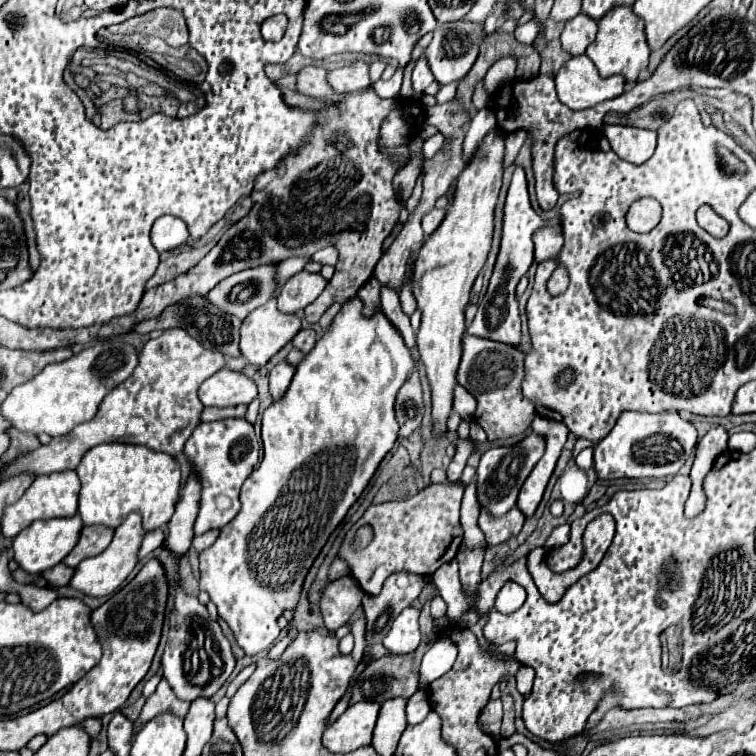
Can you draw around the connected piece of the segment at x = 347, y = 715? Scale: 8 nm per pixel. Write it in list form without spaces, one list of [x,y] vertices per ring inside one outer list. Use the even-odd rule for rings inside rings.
[[[358,702],[346,708],[346,712],[326,728],[322,742],[332,752],[354,752],[368,746],[372,740],[372,730],[376,726],[380,704],[378,702]]]

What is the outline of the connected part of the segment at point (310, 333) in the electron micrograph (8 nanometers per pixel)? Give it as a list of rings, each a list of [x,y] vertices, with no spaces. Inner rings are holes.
[[[302,328],[298,334],[294,336],[292,344],[294,344],[294,348],[298,348],[298,350],[302,350],[302,352],[306,352],[306,354],[308,354],[308,352],[314,348],[316,341],[316,330],[310,328]]]

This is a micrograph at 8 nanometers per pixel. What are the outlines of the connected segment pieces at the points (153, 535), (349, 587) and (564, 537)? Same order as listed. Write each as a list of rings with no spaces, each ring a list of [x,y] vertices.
[[[159,528],[148,532],[148,534],[144,536],[144,542],[142,542],[142,548],[140,548],[140,558],[148,556],[148,554],[150,554],[150,552],[154,552],[156,548],[160,548],[165,539],[164,532],[163,528]]]
[[[344,576],[326,586],[320,600],[320,610],[324,616],[324,624],[330,632],[336,632],[350,620],[354,610],[360,606],[362,594],[364,592],[352,576]]]
[[[564,524],[555,528],[545,542],[545,549],[553,548],[566,544],[570,537],[570,524]]]

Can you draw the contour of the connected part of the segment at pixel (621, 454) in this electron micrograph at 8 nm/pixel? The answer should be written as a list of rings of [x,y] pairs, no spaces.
[[[624,412],[610,434],[594,446],[594,470],[602,480],[674,476],[694,452],[696,440],[696,428],[682,420],[676,412]]]

